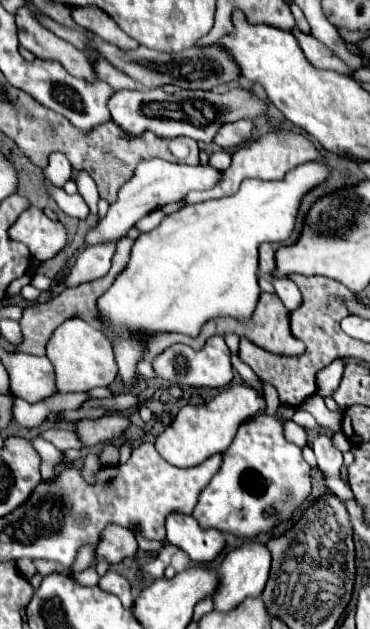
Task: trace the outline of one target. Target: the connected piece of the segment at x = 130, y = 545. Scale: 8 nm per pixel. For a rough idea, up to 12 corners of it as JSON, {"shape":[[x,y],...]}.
{"shape":[[111,524],[101,536],[91,568],[99,558],[119,564],[135,556],[137,540],[127,528]]}

